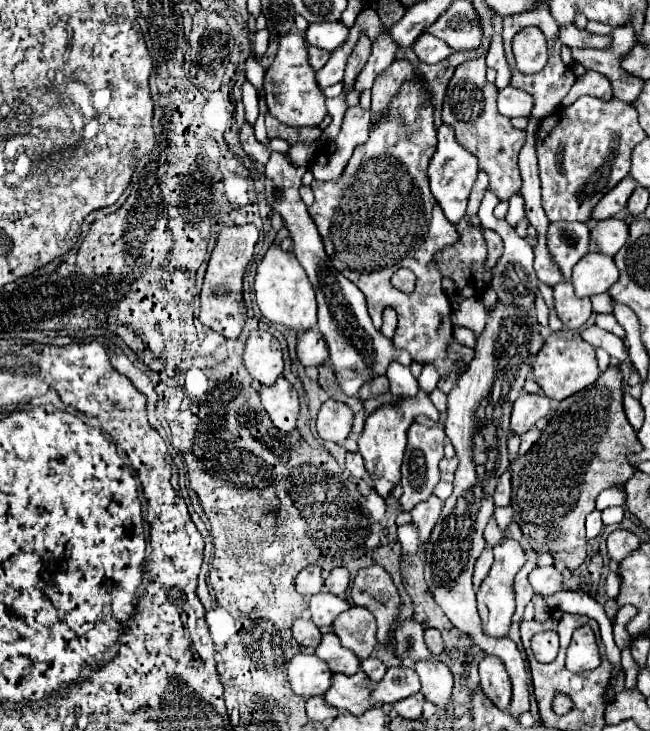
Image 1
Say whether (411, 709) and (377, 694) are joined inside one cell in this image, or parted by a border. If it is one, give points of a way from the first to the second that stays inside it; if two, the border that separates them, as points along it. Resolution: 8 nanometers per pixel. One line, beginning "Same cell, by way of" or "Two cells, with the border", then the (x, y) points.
Two cells, with the border (392, 704), (396, 703), (396, 701), (406, 699), (406, 697), (410, 697), (410, 695), (415, 695), (416, 693), (421, 692)

